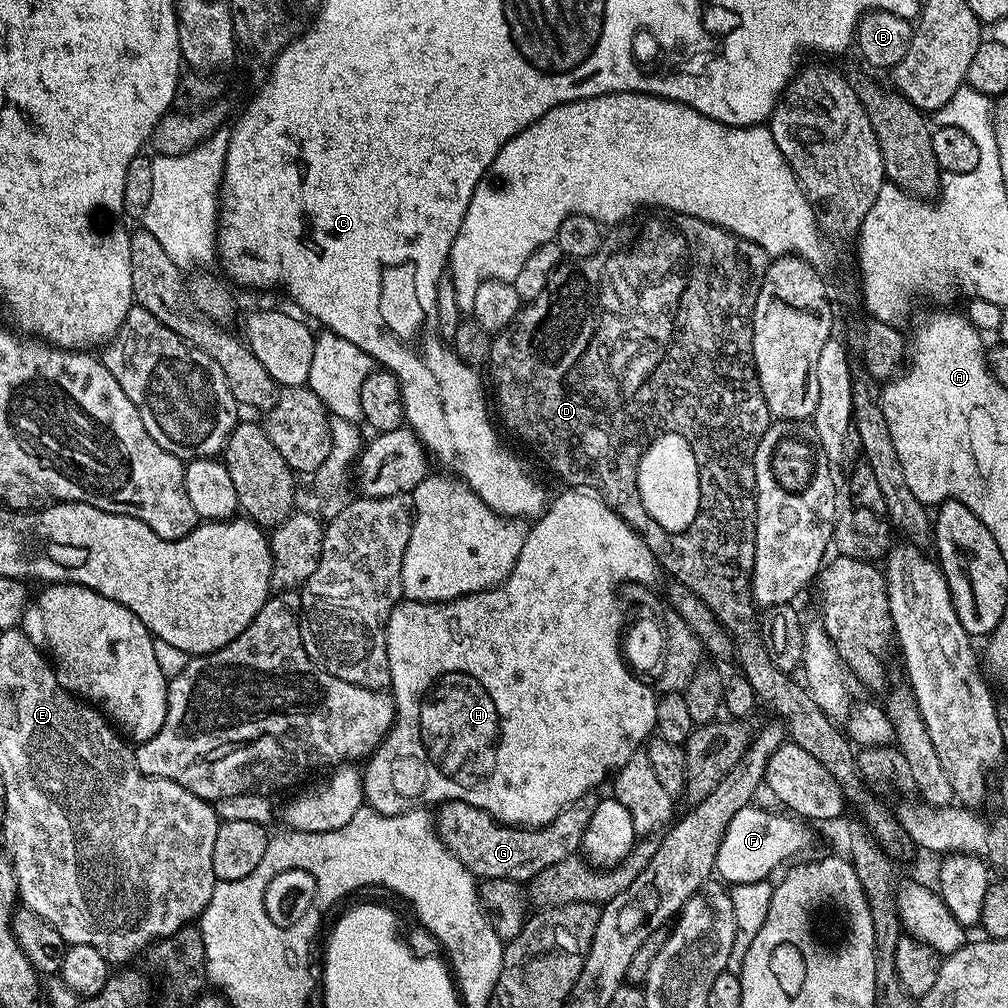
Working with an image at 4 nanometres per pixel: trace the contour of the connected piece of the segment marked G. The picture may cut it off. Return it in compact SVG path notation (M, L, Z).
M446 800L434 812L436 834L440 841L452 851L471 870L473 876L489 880L490 878L506 878L517 882L527 882L535 872L543 870L546 862L551 862L565 855L564 840L560 836L552 836L544 848L541 833L519 826L501 824L499 820L478 810L478 806L470 806L461 800Z

